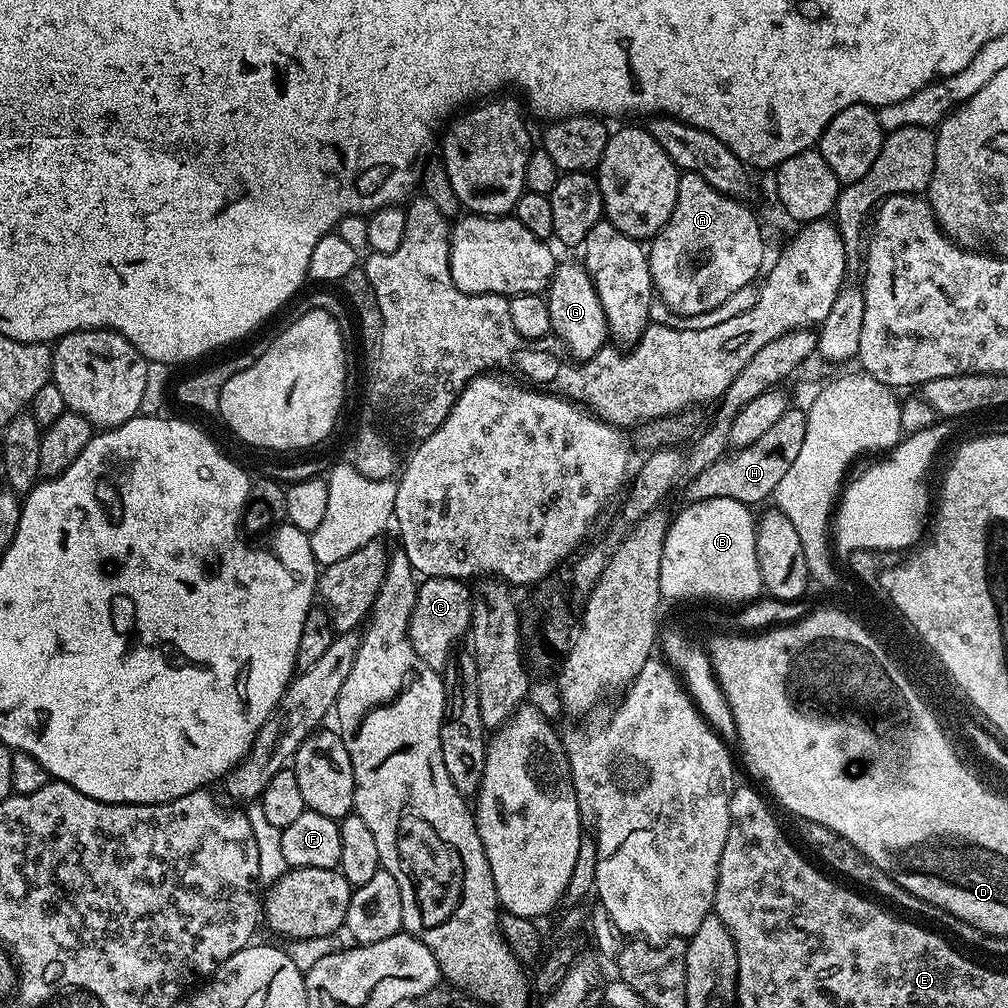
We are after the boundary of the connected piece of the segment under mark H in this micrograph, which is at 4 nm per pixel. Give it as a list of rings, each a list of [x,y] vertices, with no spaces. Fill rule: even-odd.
[[[789,407],[786,414],[782,414],[756,442],[737,449],[734,453],[728,452],[703,472],[691,477],[686,488],[686,498],[689,501],[714,497],[734,498],[749,506],[756,506],[756,503],[764,499],[767,501],[802,447],[806,416],[807,413],[802,408]]]

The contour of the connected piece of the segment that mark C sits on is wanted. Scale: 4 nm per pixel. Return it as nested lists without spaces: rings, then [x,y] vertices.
[[[429,576],[417,587],[416,609],[412,611],[408,637],[418,650],[418,658],[430,666],[430,670],[443,673],[453,659],[452,651],[460,639],[465,639],[472,622],[474,592],[465,581],[441,576]]]

